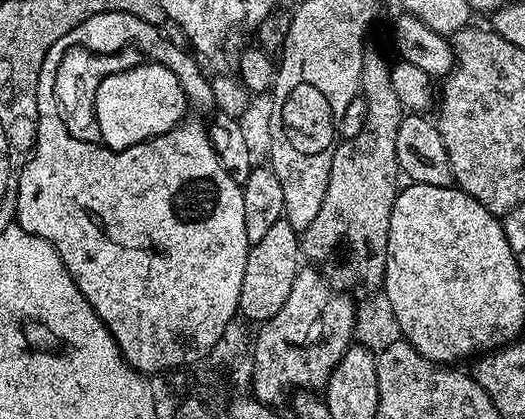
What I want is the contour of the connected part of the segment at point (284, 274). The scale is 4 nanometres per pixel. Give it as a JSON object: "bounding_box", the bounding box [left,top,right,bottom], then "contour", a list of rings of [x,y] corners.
{"bounding_box":[239,218,301,325],"contour":[[[284,218],[274,221],[274,226],[263,235],[262,241],[249,246],[246,273],[242,273],[239,314],[253,319],[256,325],[262,325],[267,319],[274,317],[274,313],[278,313],[278,309],[286,305],[286,297],[290,297],[290,289],[301,269],[301,236]]]}

